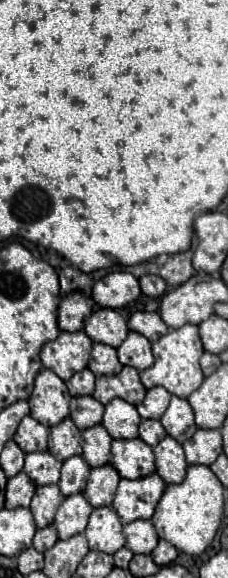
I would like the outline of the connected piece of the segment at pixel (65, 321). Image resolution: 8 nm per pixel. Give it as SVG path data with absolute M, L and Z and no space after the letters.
M72 292L66 298L62 298L58 306L58 326L64 332L78 332L84 330L84 322L92 314L90 304L80 292Z

